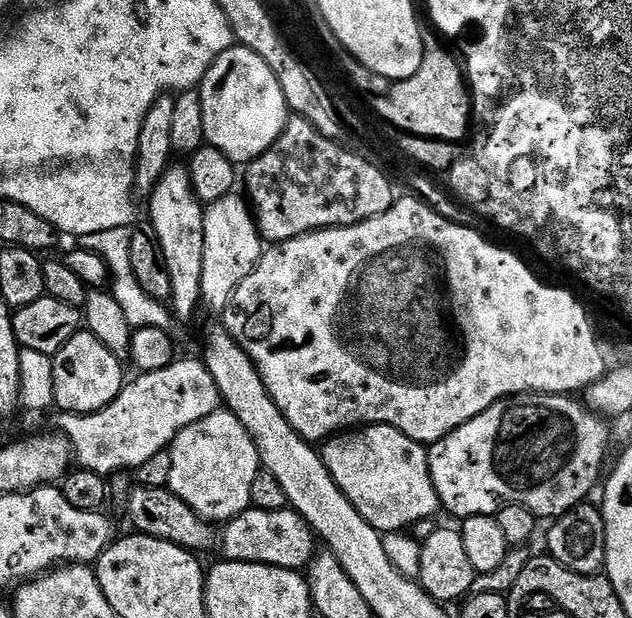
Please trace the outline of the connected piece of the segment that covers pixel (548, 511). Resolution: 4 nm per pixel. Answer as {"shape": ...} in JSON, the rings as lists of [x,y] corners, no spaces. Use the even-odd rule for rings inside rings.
{"shape":[[[570,394],[513,395],[497,401],[441,441],[430,444],[427,464],[442,510],[462,521],[474,515],[494,516],[500,507],[514,505],[525,508],[540,520],[554,521],[584,502],[599,474],[600,479],[604,474],[603,462],[607,459],[611,435],[607,432],[608,424],[575,399],[578,398]]]}

